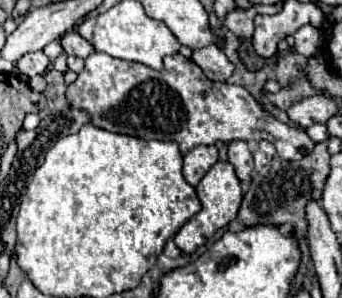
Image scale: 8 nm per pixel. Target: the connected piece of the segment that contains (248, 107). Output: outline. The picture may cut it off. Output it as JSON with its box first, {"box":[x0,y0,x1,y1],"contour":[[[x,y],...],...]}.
{"box":[68,53,314,161],"contour":[[[92,53],[86,59],[84,71],[78,75],[78,79],[68,85],[68,101],[72,107],[86,109],[92,115],[92,123],[100,129],[124,133],[124,135],[136,135],[142,139],[160,139],[160,141],[176,141],[180,145],[182,155],[186,155],[194,145],[212,145],[216,141],[232,141],[232,139],[266,139],[276,145],[276,151],[280,159],[284,161],[298,161],[306,153],[312,151],[314,141],[296,127],[288,127],[286,123],[272,117],[268,111],[262,109],[262,105],[242,87],[242,85],[228,85],[220,81],[210,81],[202,69],[192,61],[186,59],[180,53],[164,57],[164,69],[154,71],[142,63],[114,59],[104,53]]]}

